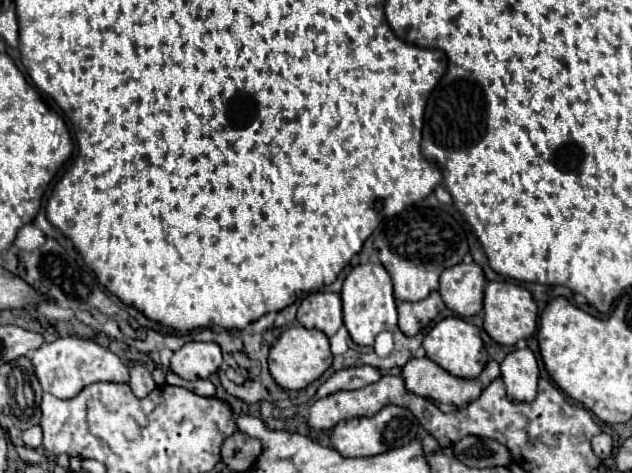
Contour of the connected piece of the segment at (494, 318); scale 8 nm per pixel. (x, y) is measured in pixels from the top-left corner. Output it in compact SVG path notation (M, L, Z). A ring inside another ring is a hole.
M488 282L484 290L484 330L488 336L504 346L514 346L522 338L530 338L536 332L538 306L532 294L512 282Z

